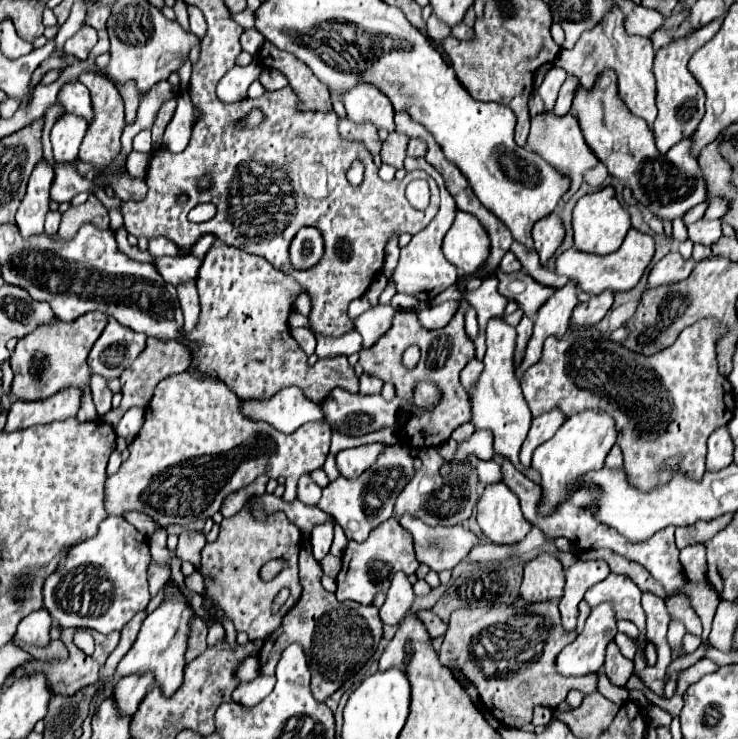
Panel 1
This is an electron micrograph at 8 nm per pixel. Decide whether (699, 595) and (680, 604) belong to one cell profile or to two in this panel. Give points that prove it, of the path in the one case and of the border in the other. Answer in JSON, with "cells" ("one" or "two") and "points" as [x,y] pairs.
{"cells":"two","points":[[681,592],[689,595],[692,607],[694,607],[696,614],[701,619],[703,625],[701,636]]}

